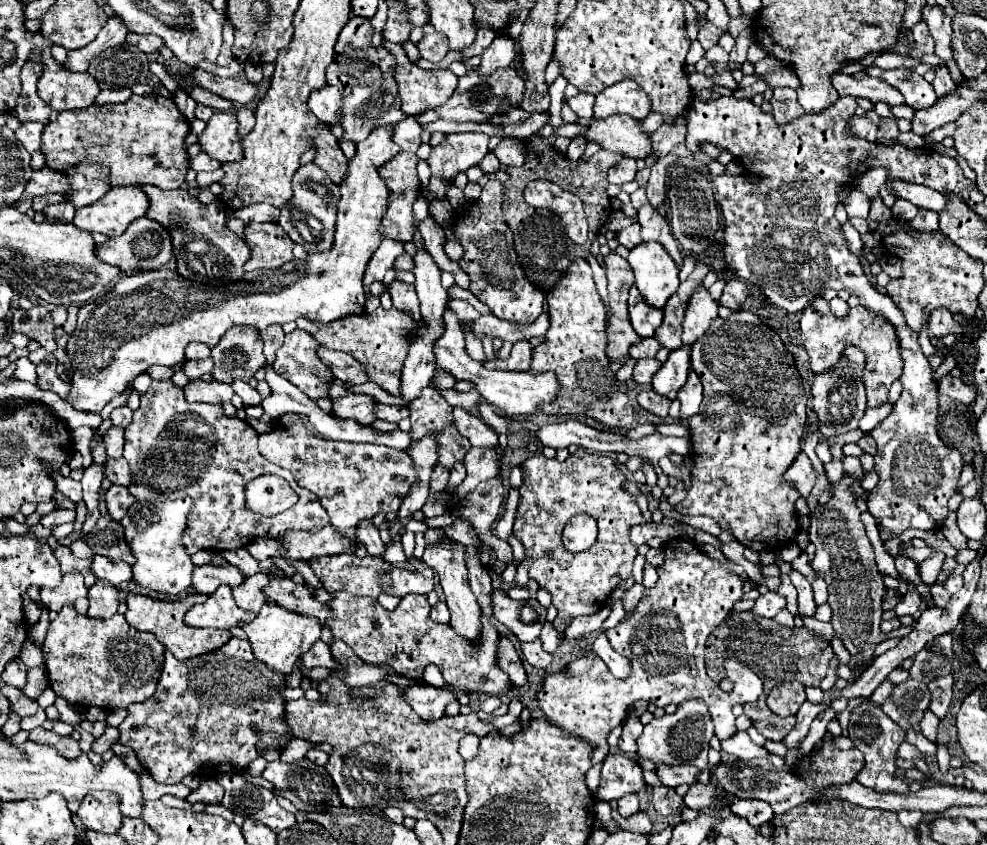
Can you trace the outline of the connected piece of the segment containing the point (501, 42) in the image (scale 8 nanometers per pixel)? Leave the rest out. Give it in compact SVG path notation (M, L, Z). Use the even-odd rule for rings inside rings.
M508 36L496 38L484 52L482 52L482 62L478 66L480 76L490 76L498 68L506 68L516 60L516 44Z

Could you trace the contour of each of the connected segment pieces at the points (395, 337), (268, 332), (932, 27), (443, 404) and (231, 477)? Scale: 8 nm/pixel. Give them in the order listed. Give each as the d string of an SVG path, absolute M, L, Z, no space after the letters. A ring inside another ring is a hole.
M378 308L374 314L370 316L346 316L328 324L308 324L308 320L296 320L300 330L312 332L312 336L326 348L332 350L342 350L348 352L350 356L354 356L358 362L362 362L366 366L366 374L370 378L370 382L378 384L380 388L384 388L388 394L396 396L398 388L400 388L400 372L404 366L404 356L408 354L408 340L404 340L404 332L408 332L408 328L418 328L416 322L396 310L384 310Z
M268 326L266 330L262 330L262 340L264 340L264 356L266 356L266 368L270 368L274 364L274 352L282 346L284 342L284 332L282 326Z
M924 6L922 8L922 20L928 24L928 30L930 30L930 36L936 44L936 56L940 56L946 64L948 64L948 70L954 78L954 82L960 82L962 76L956 68L956 62L952 60L952 48L950 48L950 38L952 38L952 18L946 16L942 12L942 6Z
M426 386L422 396L416 398L408 410L414 440L420 440L426 434L436 434L440 464L450 468L456 460L464 460L470 444L460 436L452 422L452 406L432 386Z
M172 380L164 382L152 382L148 392L140 398L140 408L134 412L130 426L126 428L126 444L124 444L124 458L130 464L132 472L132 484L128 486L130 494L136 496L138 500L176 500L190 496L194 502L194 508L190 510L186 518L186 530L182 534L182 544L188 554L194 554L198 550L210 550L210 552L224 552L224 550L236 550L236 548L246 548L254 538L266 536L274 538L280 532L286 530L316 530L328 526L328 514L322 508L320 500L300 488L296 480L290 476L288 470L282 466L276 466L274 462L268 462L260 452L258 452L258 434L256 430L246 424L244 420L232 416L228 418L222 410L220 404L190 404L184 400L184 390L174 386ZM262 474L278 474L282 476L292 490L298 494L298 502L286 510L280 512L278 516L256 516L250 508L246 508L246 484Z

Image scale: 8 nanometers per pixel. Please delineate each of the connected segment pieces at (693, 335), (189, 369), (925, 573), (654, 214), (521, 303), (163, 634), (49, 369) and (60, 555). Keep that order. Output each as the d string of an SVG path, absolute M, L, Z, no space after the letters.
M702 286L696 296L692 296L686 316L684 316L684 332L682 332L682 342L692 344L696 342L708 328L710 322L718 318L718 304L712 300L708 290Z
M206 358L206 360L184 360L182 366L180 366L180 370L184 370L184 374L190 380L200 378L202 374L210 372L210 368L212 368L212 360L210 358Z
M932 550L932 554L924 560L924 562L920 562L918 564L918 576L920 576L920 582L922 584L934 584L936 582L936 578L938 578L938 574L942 572L942 564L944 564L944 554L940 552L940 550Z
M644 204L638 210L638 222L642 226L642 240L644 242L650 242L650 240L660 242L668 250L668 254L674 258L676 266L680 268L682 266L682 252L672 236L672 230L670 230L670 224L666 222L666 218L660 216L658 210L654 210L650 204Z
M488 180L482 188L480 200L476 200L464 216L456 219L454 228L458 228L458 238L464 248L464 258L458 264L470 276L470 292L484 302L494 316L516 324L532 324L540 312L544 312L544 294L526 280L524 270L520 270L516 260L512 230L502 218L502 188L500 180Z
M130 594L126 598L128 610L124 614L124 618L128 620L128 624L136 630L144 630L144 632L152 632L156 636L156 640L160 640L160 644L164 644L166 650L170 650L174 654L176 660L184 662L190 660L194 656L212 652L220 646L224 646L232 634L228 630L214 630L214 628L188 628L184 624L184 614L190 610L190 606L196 602L196 596L184 596L178 600L154 600L142 594Z
M48 354L38 366L36 366L36 374L38 374L38 388L42 390L52 390L56 392L60 398L66 398L70 392L70 384L60 380L56 374L56 356Z
M58 546L58 548L54 550L54 556L56 556L58 562L60 562L62 574L72 572L72 570L80 570L88 588L96 582L96 576L94 576L92 570L90 570L90 568L92 568L92 566L90 566L90 560L80 560L80 558L76 558L76 556L70 552L68 546Z

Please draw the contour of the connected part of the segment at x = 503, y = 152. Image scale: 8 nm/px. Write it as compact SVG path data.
M504 138L494 149L494 154L501 164L518 167L524 163L524 151L520 143Z

